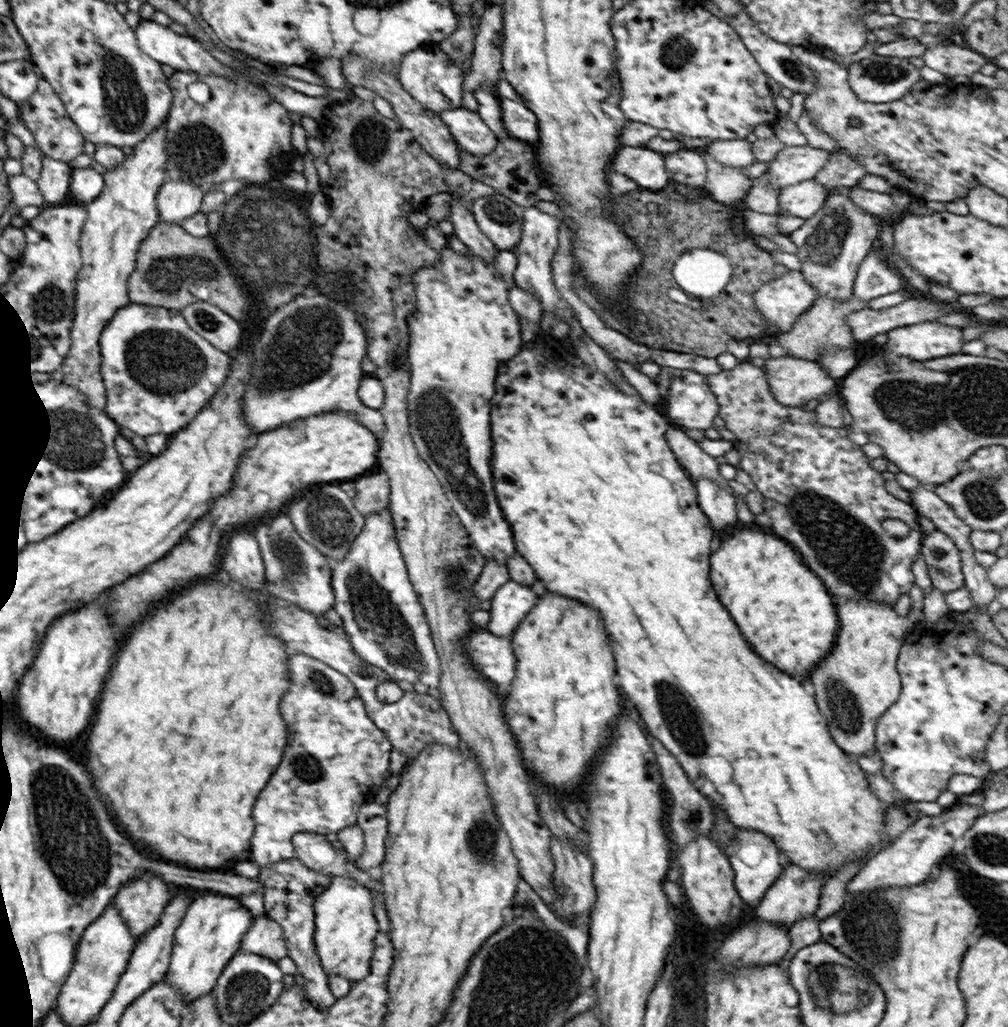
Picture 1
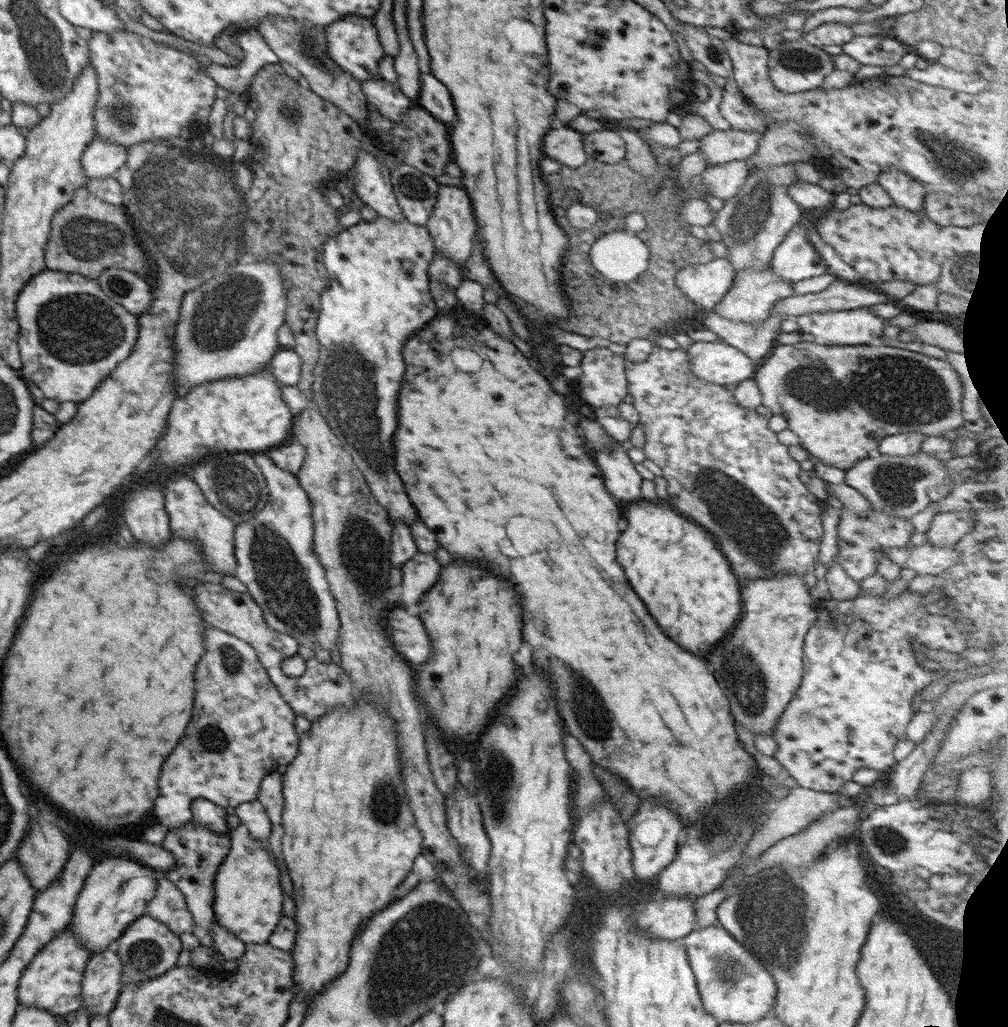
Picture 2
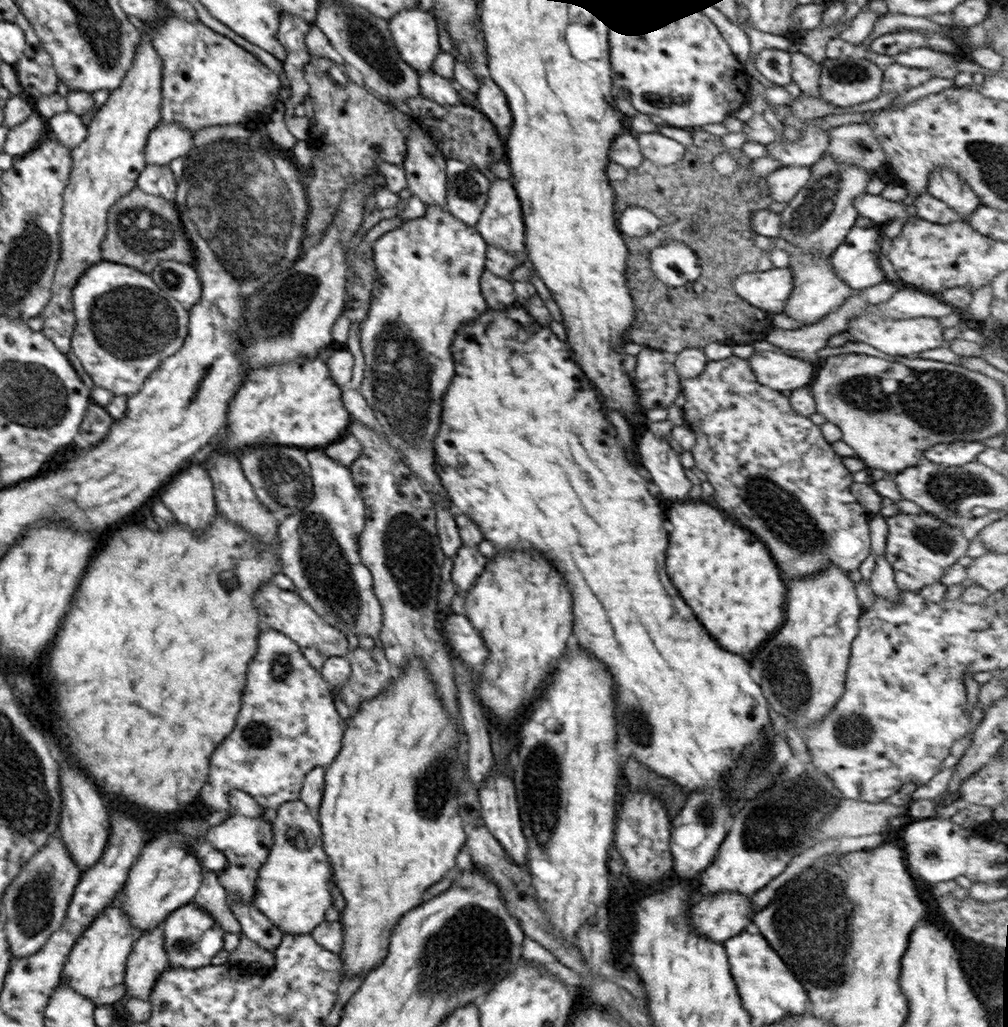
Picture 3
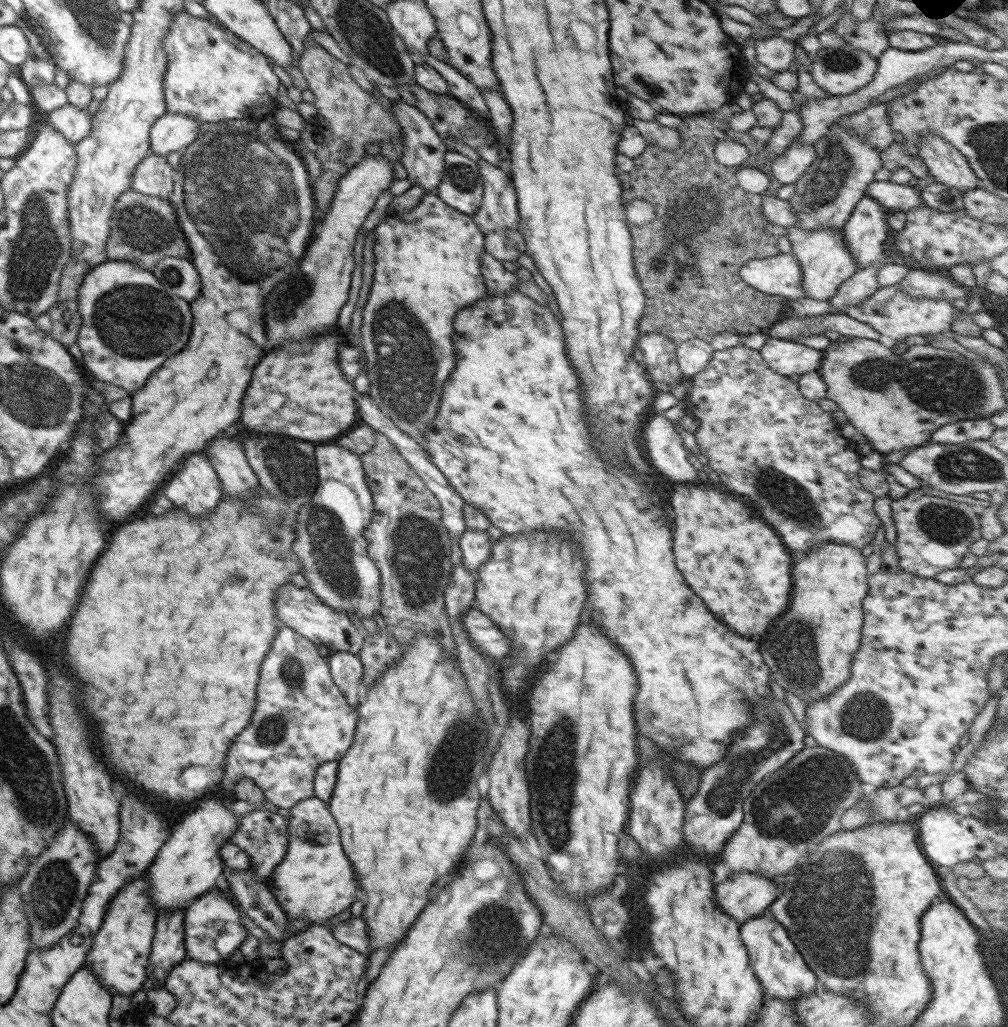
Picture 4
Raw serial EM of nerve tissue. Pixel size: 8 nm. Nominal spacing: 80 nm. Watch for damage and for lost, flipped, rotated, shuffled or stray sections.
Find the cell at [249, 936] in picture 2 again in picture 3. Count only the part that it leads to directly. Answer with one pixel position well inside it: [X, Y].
[292, 888]

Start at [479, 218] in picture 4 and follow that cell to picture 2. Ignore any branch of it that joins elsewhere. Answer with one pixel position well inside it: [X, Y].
[453, 225]

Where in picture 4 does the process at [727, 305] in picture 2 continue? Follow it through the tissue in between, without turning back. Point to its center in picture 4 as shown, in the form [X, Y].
[827, 263]

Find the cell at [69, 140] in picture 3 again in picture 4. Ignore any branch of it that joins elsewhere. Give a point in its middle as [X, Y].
[75, 124]

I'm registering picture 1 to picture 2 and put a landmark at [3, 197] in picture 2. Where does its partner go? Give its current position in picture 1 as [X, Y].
[85, 233]

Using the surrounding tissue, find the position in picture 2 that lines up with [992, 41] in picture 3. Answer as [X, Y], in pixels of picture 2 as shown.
[932, 27]

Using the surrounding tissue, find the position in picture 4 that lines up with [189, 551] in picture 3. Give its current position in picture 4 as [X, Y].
[197, 549]

